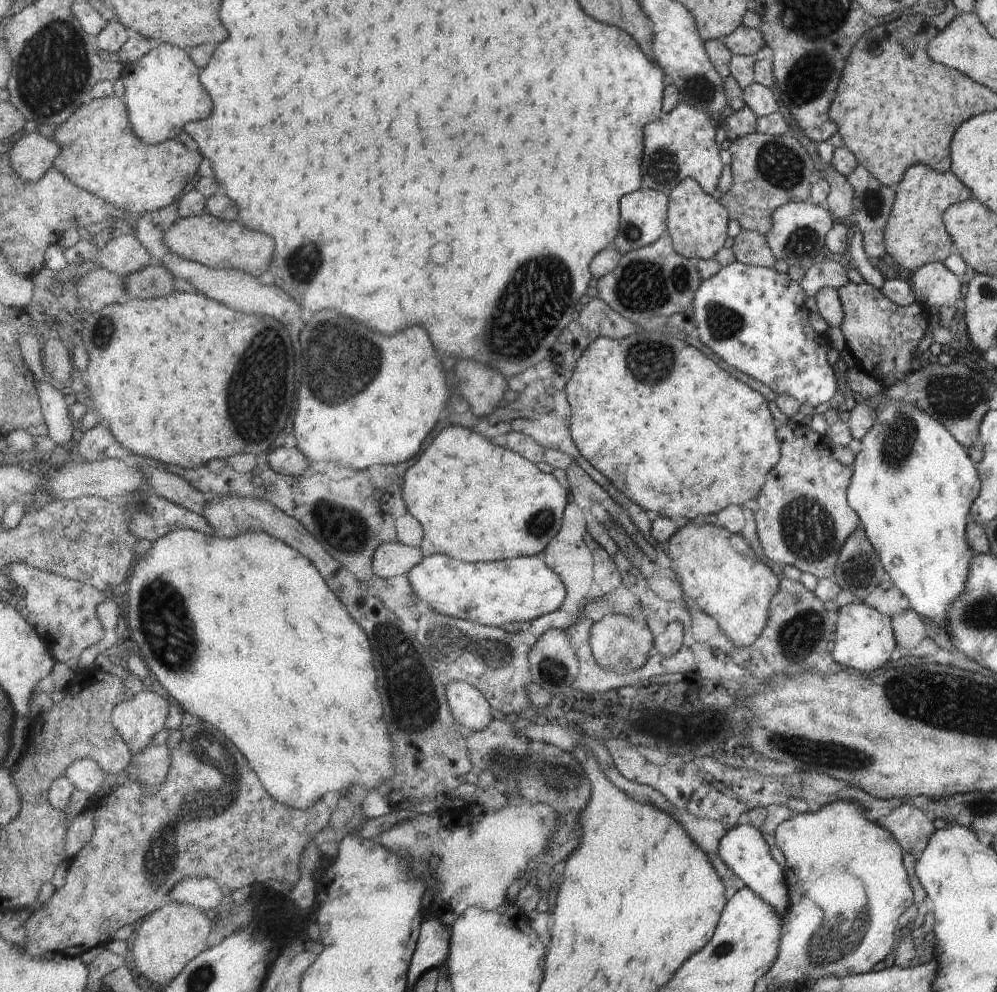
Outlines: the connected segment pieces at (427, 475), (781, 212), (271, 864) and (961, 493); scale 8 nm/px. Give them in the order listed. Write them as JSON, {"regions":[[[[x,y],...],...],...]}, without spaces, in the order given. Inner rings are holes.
{"regions":[[[[449,426],[445,428],[433,444],[421,454],[417,464],[413,466],[405,476],[405,488],[403,488],[403,499],[409,508],[409,513],[417,518],[425,528],[425,542],[421,544],[423,557],[433,557],[437,554],[445,554],[465,563],[496,562],[518,557],[534,556],[544,553],[551,540],[561,531],[564,511],[569,505],[571,492],[561,486],[561,482],[553,474],[545,474],[537,468],[536,464],[525,459],[523,455],[516,454],[515,451],[507,447],[501,447],[487,439],[484,435],[478,434],[472,429],[463,426]]],[[[790,201],[773,212],[771,229],[764,240],[776,260],[784,260],[788,264],[802,263],[806,267],[818,259],[824,248],[825,234],[833,226],[833,220],[824,206],[812,204],[810,201]]],[[[195,720],[193,724],[184,728],[181,732],[184,738],[179,748],[172,750],[173,765],[171,766],[171,770],[169,770],[169,775],[156,791],[150,791],[147,787],[141,787],[138,781],[127,782],[124,785],[119,784],[113,790],[106,790],[94,799],[92,804],[96,815],[94,840],[90,844],[87,844],[77,857],[71,860],[64,886],[55,892],[55,895],[47,902],[45,907],[39,909],[37,912],[33,912],[32,916],[27,920],[26,934],[28,937],[28,946],[25,946],[24,950],[28,954],[31,954],[32,957],[43,956],[46,953],[60,953],[67,957],[79,957],[82,953],[89,952],[93,948],[103,945],[107,946],[111,941],[116,940],[117,932],[121,928],[133,925],[134,922],[139,922],[143,918],[147,919],[157,910],[171,905],[172,900],[169,899],[170,893],[176,888],[179,882],[185,881],[187,878],[211,878],[222,888],[227,888],[231,891],[243,888],[244,886],[253,886],[257,882],[265,884],[272,879],[287,882],[297,882],[299,879],[299,860],[301,860],[301,854],[303,854],[307,842],[309,840],[314,841],[316,835],[329,825],[333,814],[329,810],[329,806],[323,800],[320,800],[309,809],[293,809],[276,801],[265,790],[265,786],[261,784],[259,776],[249,766],[247,758],[241,754],[241,750],[231,742],[231,739],[223,731],[216,728],[212,723]]],[[[882,383],[883,398],[879,402],[881,410],[876,412],[876,420],[874,426],[863,436],[861,440],[861,450],[855,454],[855,460],[851,466],[852,474],[849,485],[846,489],[846,502],[850,510],[859,518],[860,528],[863,530],[864,536],[867,538],[869,545],[875,552],[883,571],[887,574],[888,583],[893,589],[896,589],[900,596],[907,602],[907,608],[915,612],[920,619],[924,619],[928,624],[933,624],[937,628],[945,629],[948,626],[948,611],[955,603],[955,600],[963,593],[966,586],[966,577],[969,571],[971,558],[975,554],[965,541],[965,526],[969,518],[969,508],[977,498],[980,490],[978,478],[978,470],[976,464],[971,462],[967,455],[967,450],[961,447],[950,435],[945,431],[943,426],[929,419],[927,414],[922,414],[910,405],[899,403],[896,401],[887,401],[884,392],[886,388]]]]}

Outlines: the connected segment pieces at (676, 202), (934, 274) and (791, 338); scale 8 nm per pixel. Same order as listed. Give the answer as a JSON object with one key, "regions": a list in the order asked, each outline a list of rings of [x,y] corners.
{"regions":[[[[693,178],[685,179],[673,188],[668,203],[668,234],[679,255],[693,259],[713,259],[723,248],[727,232],[727,212],[711,195],[704,194]]],[[[931,262],[911,272],[913,297],[925,308],[955,306],[960,297],[960,280],[941,262]]],[[[732,261],[711,279],[703,280],[697,290],[694,308],[699,340],[731,369],[761,382],[777,395],[791,396],[801,405],[815,408],[835,394],[837,373],[826,362],[826,353],[831,348],[828,336],[825,332],[813,332],[804,299],[800,284],[793,282],[787,274],[779,274],[773,267],[755,267]]]]}

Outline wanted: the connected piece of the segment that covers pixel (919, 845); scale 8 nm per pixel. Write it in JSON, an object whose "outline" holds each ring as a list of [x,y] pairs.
{"outline":[[[900,805],[875,822],[892,835],[903,853],[911,854],[917,860],[936,832],[933,821],[931,814],[908,805]]]}

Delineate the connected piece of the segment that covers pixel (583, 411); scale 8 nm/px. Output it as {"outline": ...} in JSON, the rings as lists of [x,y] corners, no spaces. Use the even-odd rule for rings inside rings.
{"outline":[[[643,331],[625,339],[602,337],[595,340],[579,360],[578,367],[566,387],[566,394],[572,410],[572,419],[569,426],[573,441],[577,444],[581,454],[597,470],[605,474],[620,492],[629,496],[630,500],[633,500],[636,504],[641,504],[641,507],[645,510],[655,510],[657,514],[653,512],[653,515],[668,517],[669,519],[680,516],[693,520],[697,516],[717,515],[719,510],[723,510],[725,506],[741,506],[747,500],[755,499],[755,496],[758,496],[757,492],[761,490],[765,476],[769,473],[769,470],[773,469],[780,458],[776,429],[767,408],[766,398],[757,394],[755,390],[739,382],[739,380],[735,380],[733,376],[729,376],[713,360],[709,360],[701,352],[697,352],[697,348],[693,348],[687,342],[683,342],[683,340],[679,340],[671,334],[665,334],[665,332]]]}

